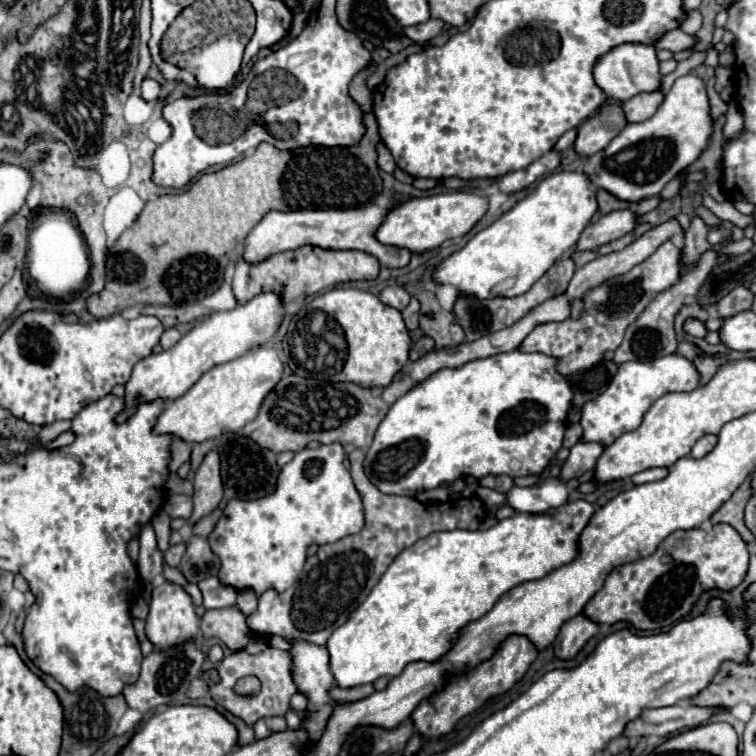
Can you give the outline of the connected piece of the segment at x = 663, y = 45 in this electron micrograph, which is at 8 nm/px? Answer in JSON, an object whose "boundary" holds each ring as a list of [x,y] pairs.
{"boundary":[[[677,29],[677,31],[669,31],[669,35],[663,35],[663,37],[655,43],[655,47],[657,47],[657,49],[669,49],[669,51],[677,53],[677,51],[695,47],[695,37],[683,33],[681,29]]]}

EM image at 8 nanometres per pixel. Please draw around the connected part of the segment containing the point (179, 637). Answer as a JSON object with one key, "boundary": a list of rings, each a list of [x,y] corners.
{"boundary":[[[161,583],[151,593],[149,617],[147,617],[147,639],[153,643],[155,651],[167,651],[175,645],[195,641],[199,635],[199,619],[195,615],[191,597],[183,591],[183,587],[173,583]]]}

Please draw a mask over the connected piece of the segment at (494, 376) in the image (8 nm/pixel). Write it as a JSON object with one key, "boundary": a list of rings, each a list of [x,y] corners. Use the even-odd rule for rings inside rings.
{"boundary":[[[509,351],[509,353],[499,353],[493,357],[485,357],[485,359],[475,359],[459,369],[441,369],[435,375],[427,377],[425,381],[421,381],[415,389],[411,389],[409,393],[405,393],[403,397],[399,397],[393,407],[389,409],[387,417],[381,421],[381,425],[377,427],[375,433],[375,441],[367,451],[365,457],[365,473],[369,475],[369,479],[383,491],[389,495],[415,495],[419,491],[427,491],[427,489],[435,489],[441,485],[447,485],[455,479],[459,479],[461,475],[471,475],[471,477],[485,477],[485,475],[509,475],[509,477],[527,477],[527,475],[539,475],[549,461],[557,455],[557,451],[561,449],[563,443],[563,433],[565,433],[565,421],[567,421],[567,411],[571,407],[573,401],[573,389],[571,383],[567,381],[565,375],[561,375],[557,371],[557,361],[553,357],[547,357],[543,353],[525,353],[525,351]]]}

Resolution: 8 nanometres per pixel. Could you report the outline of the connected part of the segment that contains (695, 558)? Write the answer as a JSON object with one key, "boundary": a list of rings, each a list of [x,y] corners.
{"boundary":[[[731,525],[689,529],[671,533],[653,555],[621,565],[611,571],[601,591],[583,609],[583,615],[597,625],[625,621],[637,631],[667,631],[691,615],[697,599],[709,589],[733,591],[747,575],[749,553],[741,535]]]}

